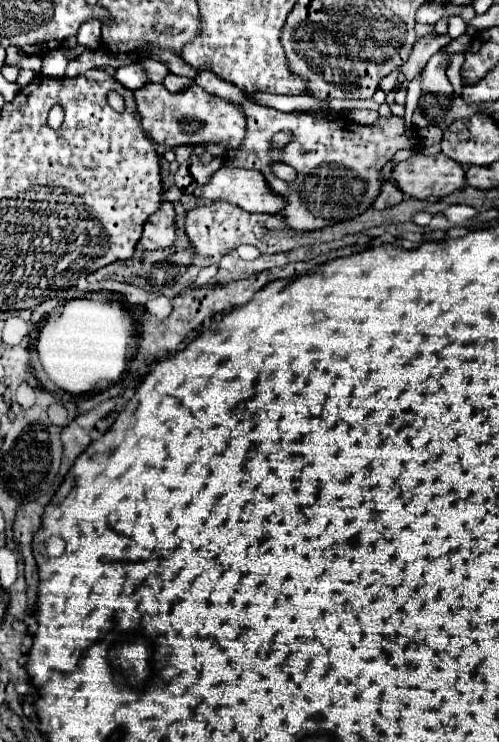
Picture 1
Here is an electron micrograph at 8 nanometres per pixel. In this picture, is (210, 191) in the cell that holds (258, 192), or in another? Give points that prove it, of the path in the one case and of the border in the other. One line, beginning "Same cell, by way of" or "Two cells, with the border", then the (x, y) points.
Same cell, by way of (228, 186)

